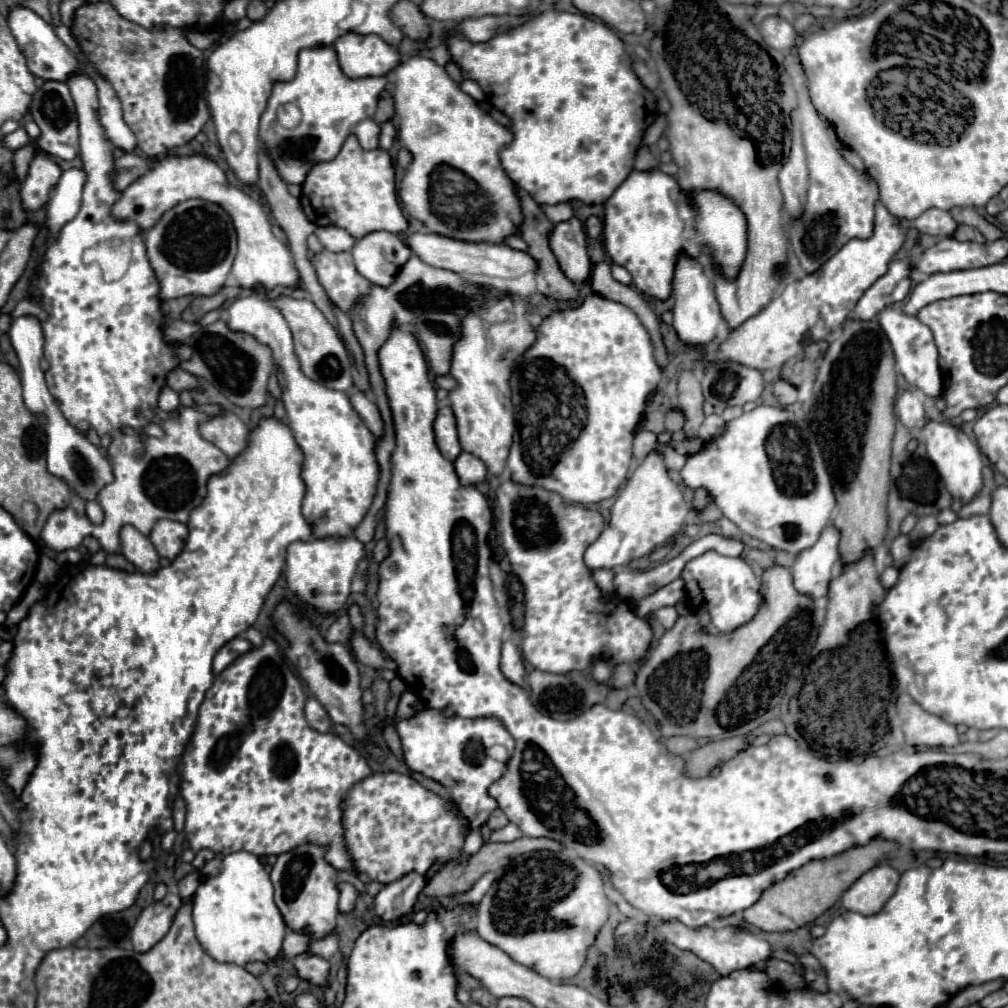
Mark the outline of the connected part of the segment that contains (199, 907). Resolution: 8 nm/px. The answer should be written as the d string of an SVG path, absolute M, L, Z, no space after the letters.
M248 851L230 853L224 857L222 871L200 883L194 893L192 918L204 951L218 963L234 963L240 967L250 961L270 961L276 957L286 935L282 915L274 905L270 875L258 857Z

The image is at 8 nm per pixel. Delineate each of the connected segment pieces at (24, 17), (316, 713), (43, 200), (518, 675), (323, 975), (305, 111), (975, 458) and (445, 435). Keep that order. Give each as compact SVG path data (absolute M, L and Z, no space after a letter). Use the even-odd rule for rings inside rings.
M22 5L10 7L8 25L10 25L10 31L12 31L20 51L24 53L24 57L28 61L28 69L34 75L38 75L42 79L66 81L72 73L78 71L78 61L76 61L74 53L58 39L58 35L54 33L54 27L50 23L46 23L40 15L36 15L32 9L22 7Z
M314 697L308 699L308 703L306 703L306 719L308 719L310 727L320 733L328 733L332 729L332 721L330 721L326 709Z
M38 151L32 157L28 175L20 187L20 201L24 211L38 211L48 203L50 191L56 187L62 169L48 155Z
M504 643L504 645L502 645L500 669L502 669L502 675L504 675L510 683L522 685L524 663L522 663L522 655L520 655L520 651L518 651L516 645L512 645L512 643Z
M298 955L294 959L294 965L298 969L298 975L316 987L328 987L330 977L330 961L322 957L310 957L310 955Z
M334 47L302 49L296 77L292 81L274 83L268 107L260 119L260 143L272 157L280 177L286 183L300 185L314 163L334 159L354 125L374 115L384 85L386 77L346 77L338 65ZM276 103L296 103L302 111L302 123L294 129L282 127L276 121Z
M928 421L924 425L924 439L926 439L928 457L936 465L950 495L960 499L962 503L970 503L984 485L984 481L982 481L984 463L982 463L982 453L978 449L978 445L974 441L970 441L960 429L956 429L954 425L950 425L946 421L942 421L942 423Z
M440 407L438 415L434 419L434 435L436 435L436 445L440 453L448 459L454 461L460 455L460 441L456 433L456 419L450 407Z

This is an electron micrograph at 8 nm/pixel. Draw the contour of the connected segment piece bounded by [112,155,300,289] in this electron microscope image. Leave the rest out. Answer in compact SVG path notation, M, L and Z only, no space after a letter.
M174 155L164 159L150 159L148 171L140 175L132 185L128 185L122 191L120 199L112 205L112 215L118 221L134 221L140 227L140 231L148 231L158 223L158 219L168 209L188 199L204 199L216 203L232 217L238 235L238 253L234 257L230 273L234 275L240 287L244 289L254 287L274 289L276 285L300 287L292 253L282 241L278 241L272 235L270 229L272 225L260 203L254 201L250 195L246 195L242 189L230 185L224 171L204 155Z

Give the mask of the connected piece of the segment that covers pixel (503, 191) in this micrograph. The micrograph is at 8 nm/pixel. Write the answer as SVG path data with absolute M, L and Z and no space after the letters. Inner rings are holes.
M410 57L400 63L392 73L396 87L394 107L396 115L400 115L400 141L414 155L414 161L408 167L400 187L400 199L404 207L412 217L420 219L436 233L454 239L500 243L520 225L520 215L516 215L516 195L512 195L512 181L504 175L498 157L500 147L512 141L510 131L498 125L486 111L482 111L470 95L462 93L460 87L448 77L444 67L436 65L428 57ZM442 163L464 171L464 175L476 181L478 187L494 203L498 219L480 219L478 223L470 225L470 229L452 229L440 223L440 219L432 213L428 205L428 175L436 169L436 165ZM500 215L506 219L500 219Z

